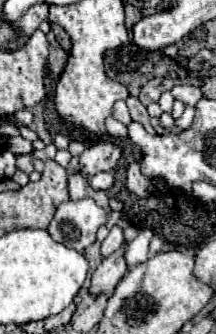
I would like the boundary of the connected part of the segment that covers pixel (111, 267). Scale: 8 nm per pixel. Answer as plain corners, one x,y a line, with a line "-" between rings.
124,247
114,251
110,257
106,257
98,265
98,269
92,273
92,281
90,281
90,287
88,287
90,295
94,295
94,297
112,295
112,291
118,285
118,281
124,277
124,273
128,269
122,253
124,253

